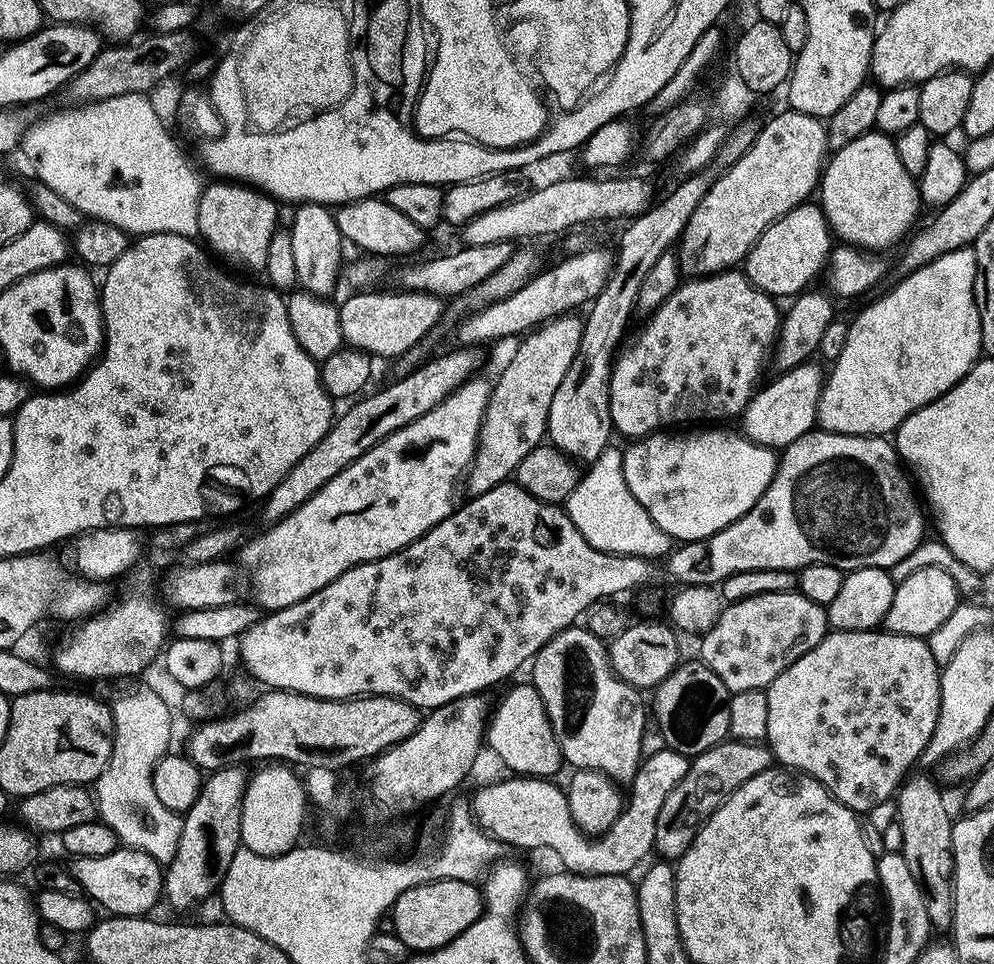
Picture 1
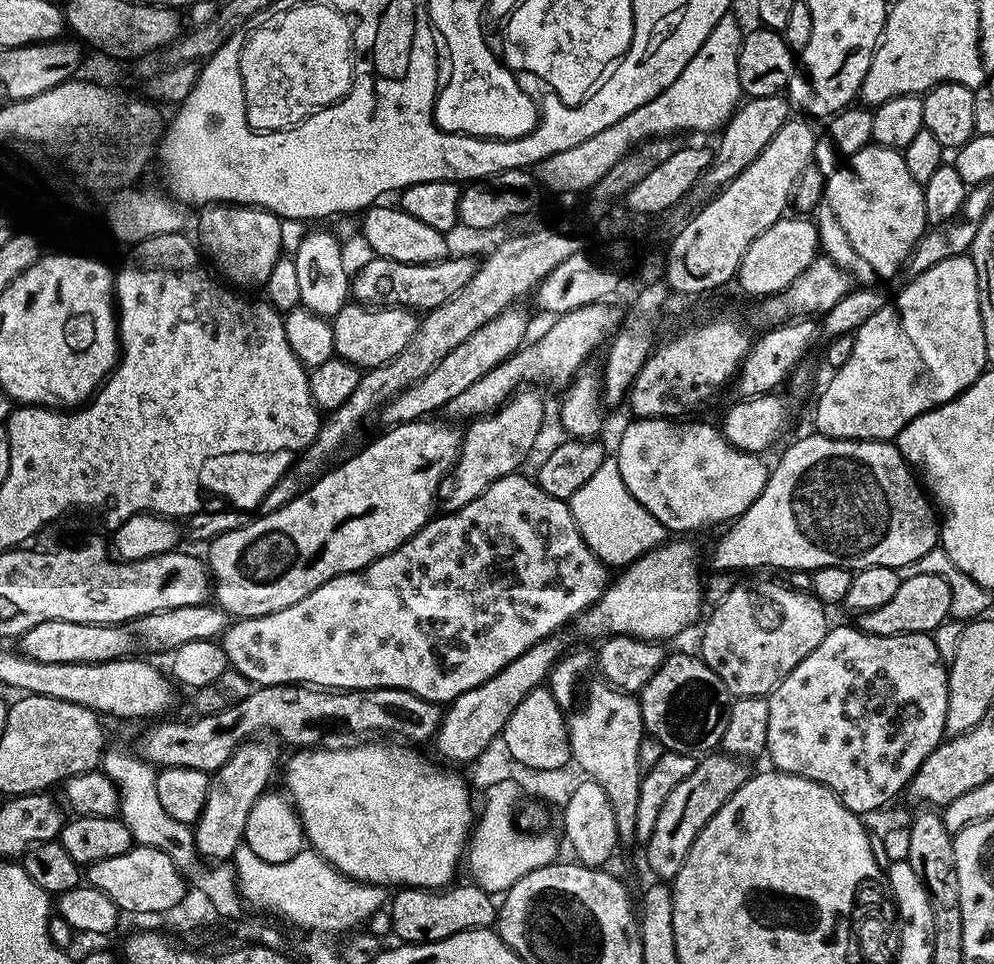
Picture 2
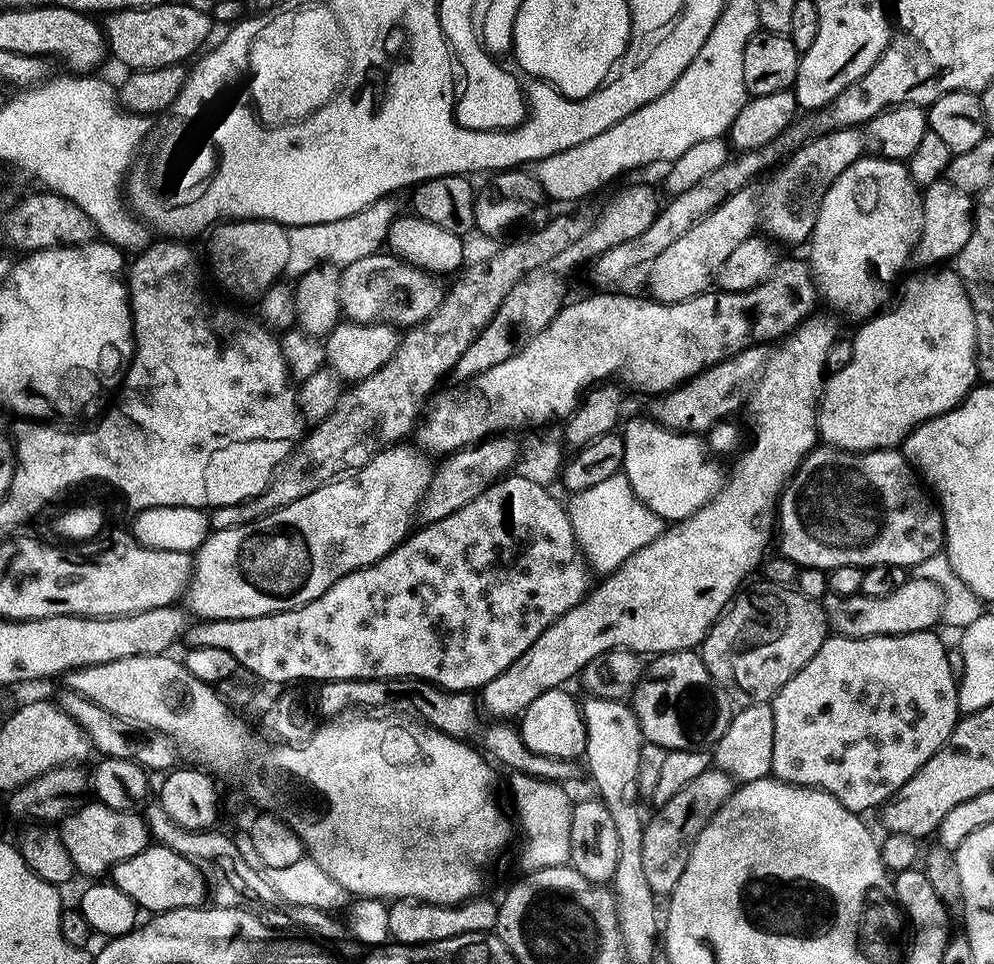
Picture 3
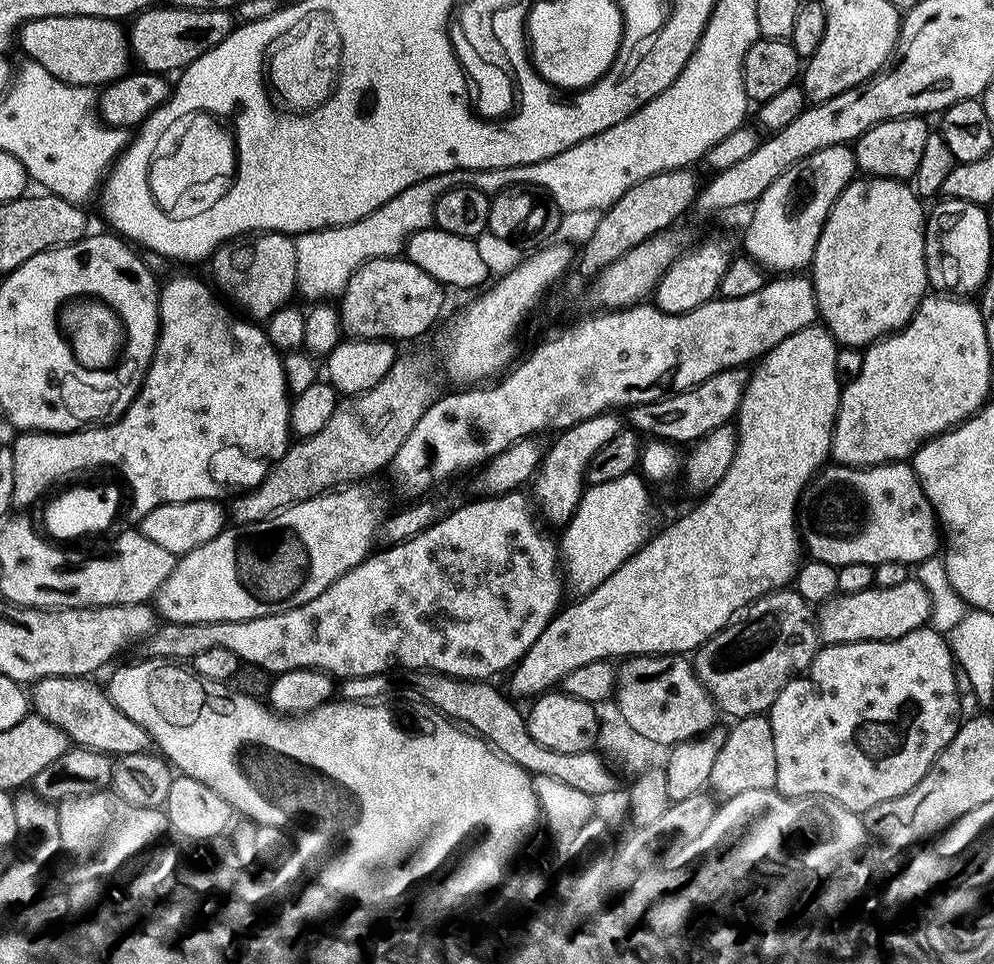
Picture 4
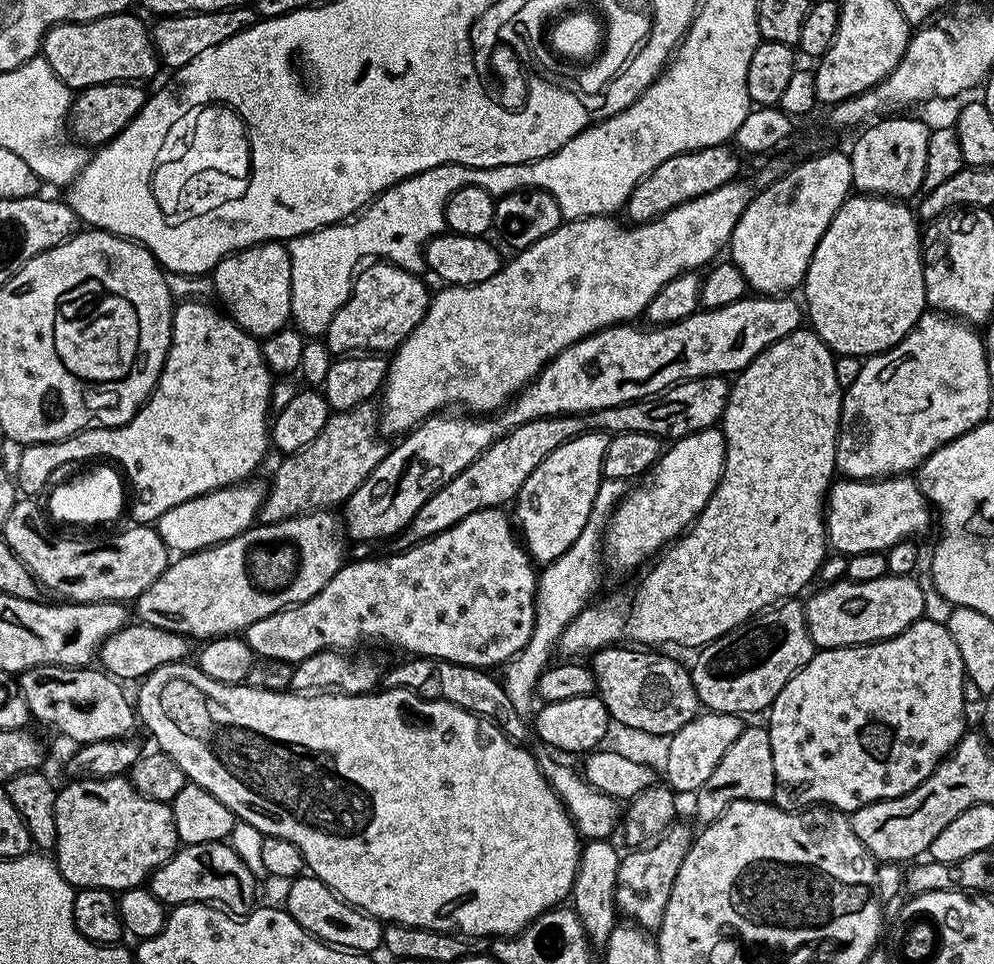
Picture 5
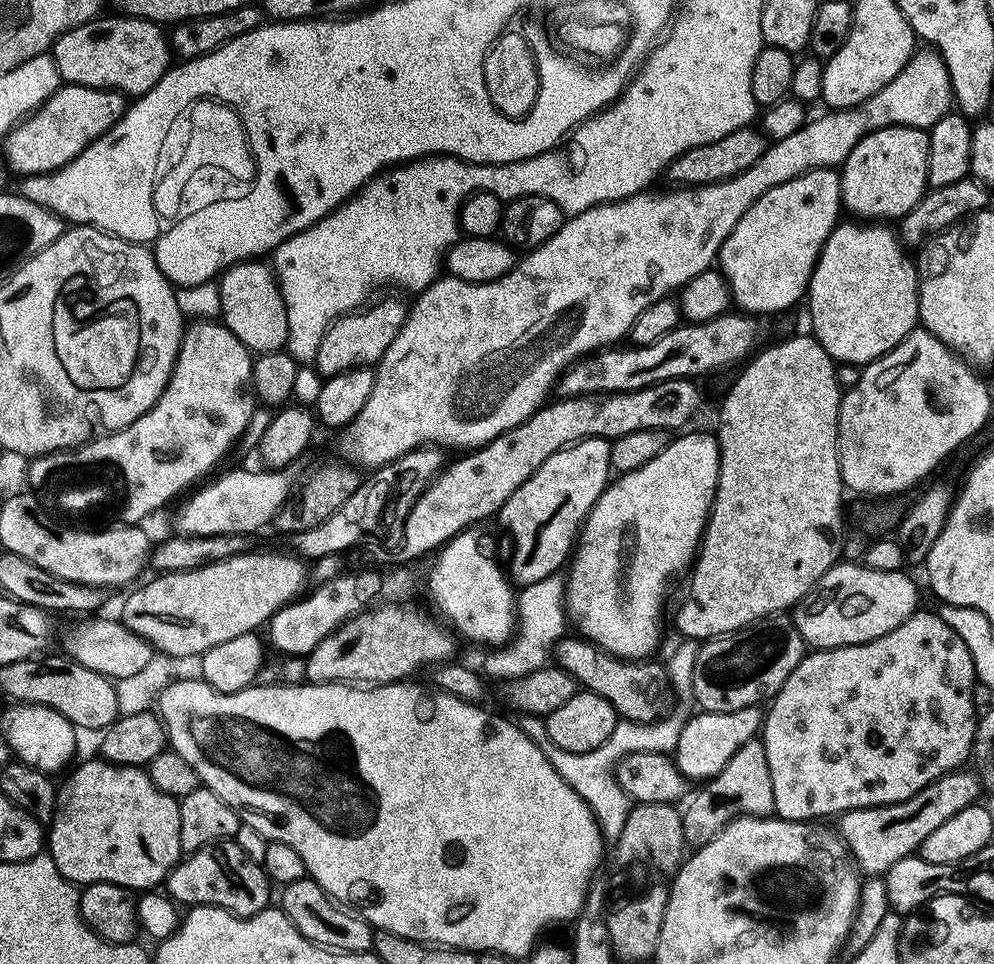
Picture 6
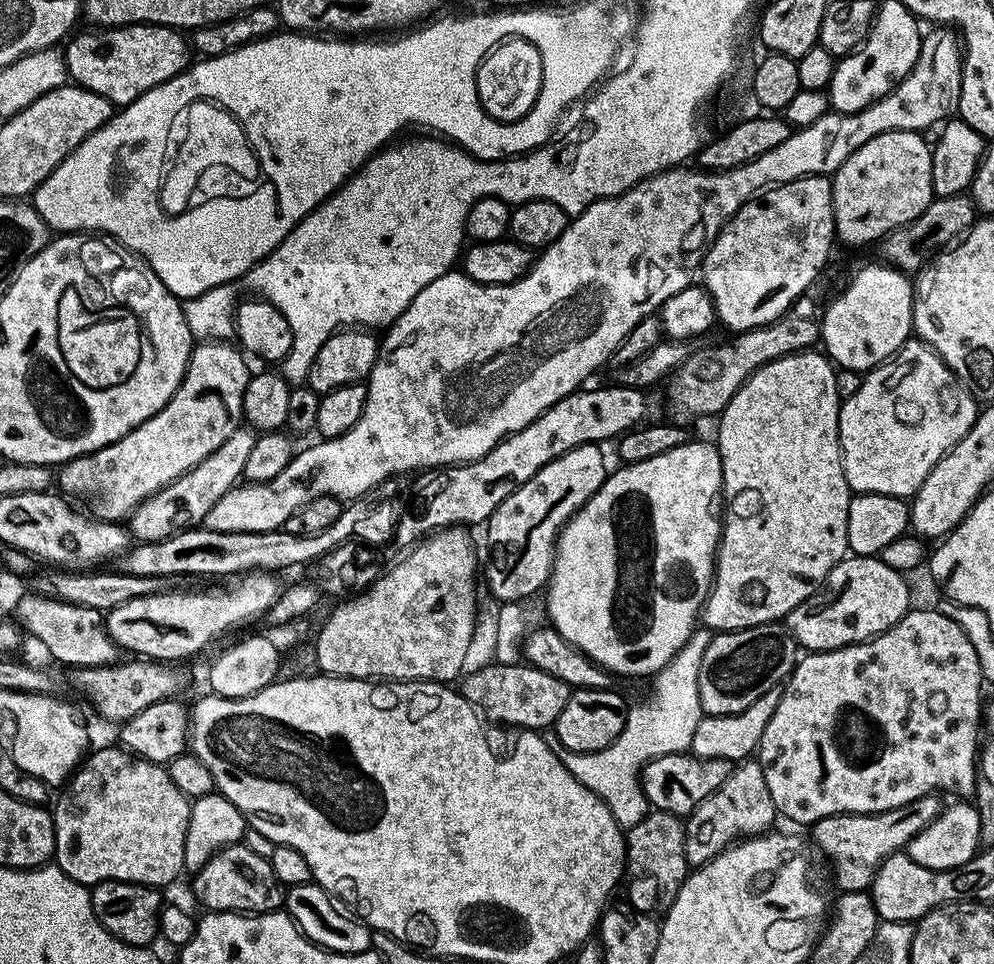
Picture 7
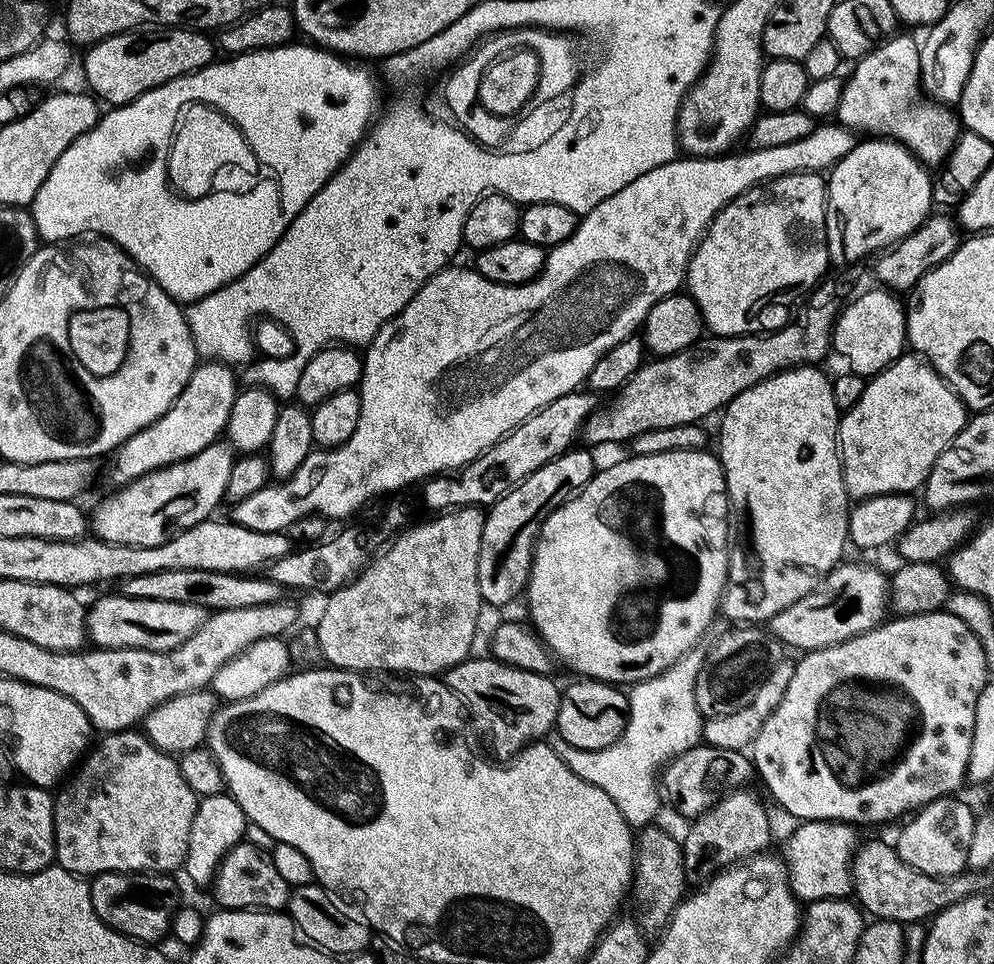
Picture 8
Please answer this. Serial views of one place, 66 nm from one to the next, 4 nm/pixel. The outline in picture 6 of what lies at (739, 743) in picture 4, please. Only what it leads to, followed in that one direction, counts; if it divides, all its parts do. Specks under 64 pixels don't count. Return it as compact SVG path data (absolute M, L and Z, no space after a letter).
M754 739L742 746L730 762L716 776L705 781L683 809L683 836L685 843L697 848L713 840L736 816L771 817L775 813L774 786L771 785L770 768L761 739Z

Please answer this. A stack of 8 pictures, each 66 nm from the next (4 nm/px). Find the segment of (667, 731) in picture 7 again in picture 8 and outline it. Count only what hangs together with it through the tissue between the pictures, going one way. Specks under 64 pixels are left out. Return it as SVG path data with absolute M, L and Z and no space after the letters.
M717 618L712 625L698 638L698 642L682 658L678 658L666 670L645 680L637 680L628 692L628 721L626 730L610 746L602 750L578 750L578 746L570 746L560 731L553 729L545 737L545 744L550 746L562 762L578 778L598 786L598 790L606 790L610 798L614 798L614 806L622 810L622 818L640 830L656 820L656 811L662 805L662 789L658 783L658 773L665 764L669 764L678 754L696 747L701 743L704 720L698 710L698 702L694 698L694 690L698 682L698 670L702 670L702 662L706 662L708 649L712 648L726 634L730 624L727 619Z

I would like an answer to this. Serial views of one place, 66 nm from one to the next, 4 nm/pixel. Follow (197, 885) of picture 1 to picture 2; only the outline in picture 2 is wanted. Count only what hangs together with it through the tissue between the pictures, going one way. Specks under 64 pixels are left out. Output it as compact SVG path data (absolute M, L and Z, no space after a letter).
M275 733L257 734L237 747L230 760L211 773L206 806L193 829L195 847L201 857L222 862L235 855L237 846L243 841L249 812L257 798L269 787L268 780L276 768L280 748L282 744Z

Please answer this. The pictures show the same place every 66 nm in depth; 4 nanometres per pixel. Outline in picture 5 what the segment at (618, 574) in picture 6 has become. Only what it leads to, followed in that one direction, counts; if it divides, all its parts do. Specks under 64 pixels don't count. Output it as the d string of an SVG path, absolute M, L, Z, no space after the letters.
M719 427L703 428L669 443L641 488L627 493L616 505L606 529L606 564L616 572L643 569L673 540L684 535L710 502L724 473L726 442Z

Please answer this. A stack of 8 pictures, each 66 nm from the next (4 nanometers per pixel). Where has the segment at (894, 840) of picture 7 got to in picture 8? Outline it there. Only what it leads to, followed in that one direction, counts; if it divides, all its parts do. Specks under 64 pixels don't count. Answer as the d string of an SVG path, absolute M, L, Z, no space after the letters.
M810 820L795 826L797 828L785 838L782 851L793 896L800 902L851 897L852 857L858 847L857 829L851 824L834 820Z

